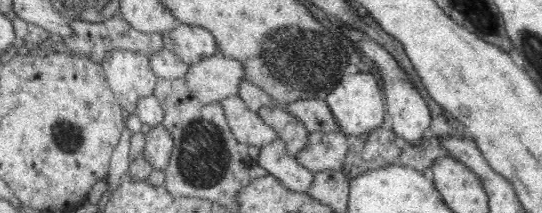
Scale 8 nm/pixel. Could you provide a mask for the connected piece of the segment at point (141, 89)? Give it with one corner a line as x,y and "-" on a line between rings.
111,50
101,60
106,82
113,90
123,109
137,114
140,100
152,99
158,78
148,66
143,52

